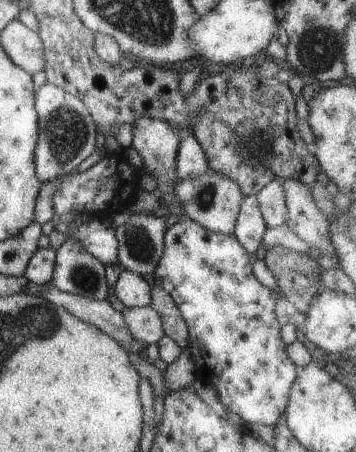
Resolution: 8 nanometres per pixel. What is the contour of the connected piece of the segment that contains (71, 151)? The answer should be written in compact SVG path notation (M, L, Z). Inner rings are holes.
M54 84L42 85L35 92L35 108L39 123L39 138L35 147L35 172L36 177L42 183L46 183L70 174L84 159L94 153L97 149L95 139L98 129L80 99Z

